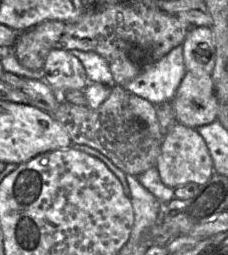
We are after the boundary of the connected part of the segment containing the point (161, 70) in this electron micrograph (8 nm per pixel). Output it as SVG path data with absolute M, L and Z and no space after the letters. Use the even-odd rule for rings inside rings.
M178 45L159 60L146 62L141 72L124 87L154 105L171 102L185 72L183 46Z

